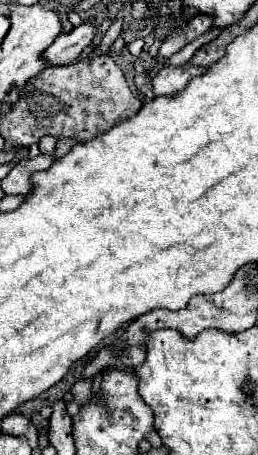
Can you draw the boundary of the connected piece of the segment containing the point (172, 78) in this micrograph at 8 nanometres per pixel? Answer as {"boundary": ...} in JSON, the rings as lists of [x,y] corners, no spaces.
{"boundary":[[[183,64],[183,66],[165,66],[159,70],[159,74],[153,78],[153,92],[155,96],[165,96],[165,94],[177,94],[181,92],[183,88],[187,88],[187,84],[199,76],[199,74],[205,74],[205,70],[209,68],[201,68],[201,66],[189,66],[189,64]]]}

